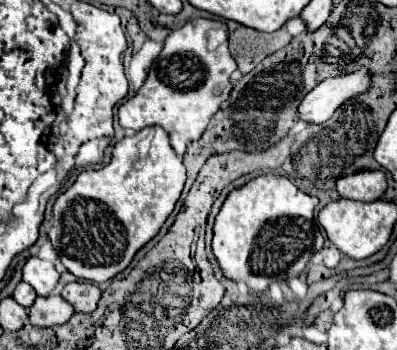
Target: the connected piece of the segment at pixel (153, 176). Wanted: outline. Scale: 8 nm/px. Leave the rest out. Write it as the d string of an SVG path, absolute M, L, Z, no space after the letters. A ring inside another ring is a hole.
M161 126L143 128L141 132L135 132L119 140L113 148L111 162L99 170L93 168L83 170L77 176L77 180L63 194L59 194L53 206L55 224L49 230L49 240L55 246L63 266L77 278L91 280L97 284L115 278L129 266L135 252L159 232L167 216L173 212L175 202L183 192L183 184L185 184L185 166L171 148L167 132ZM141 144L145 144L147 149L145 155L140 152Z

